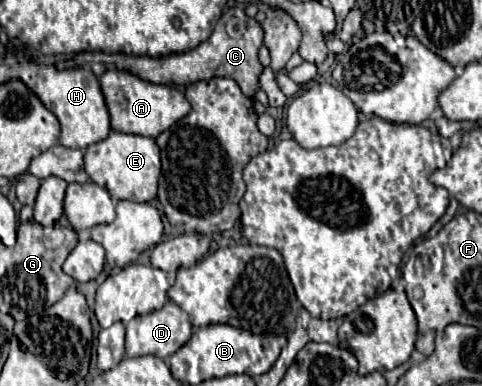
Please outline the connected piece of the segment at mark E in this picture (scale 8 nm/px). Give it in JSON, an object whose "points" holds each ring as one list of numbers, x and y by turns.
{"points":[[111,132,103,142,91,144,85,150,85,172,89,178,105,188,113,200,151,202,157,196,157,182,161,176,161,154,155,138]]}

